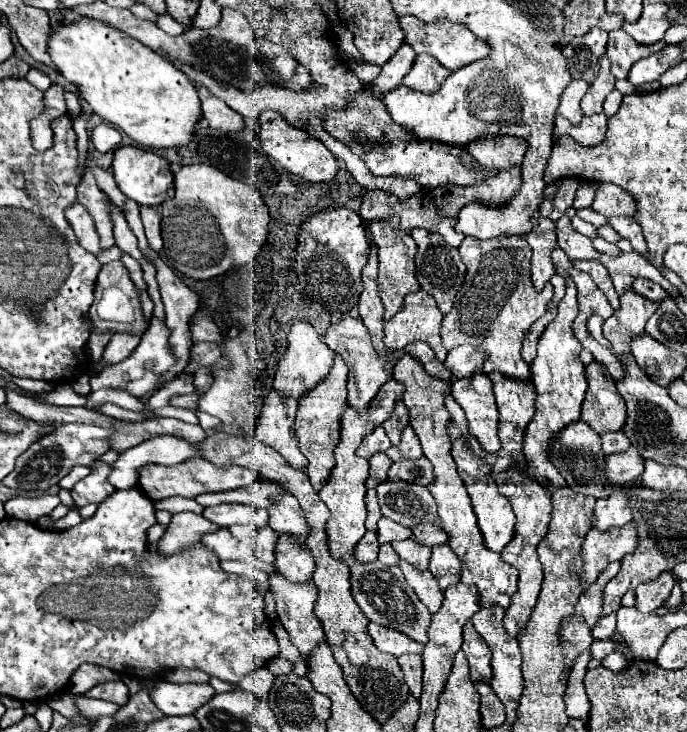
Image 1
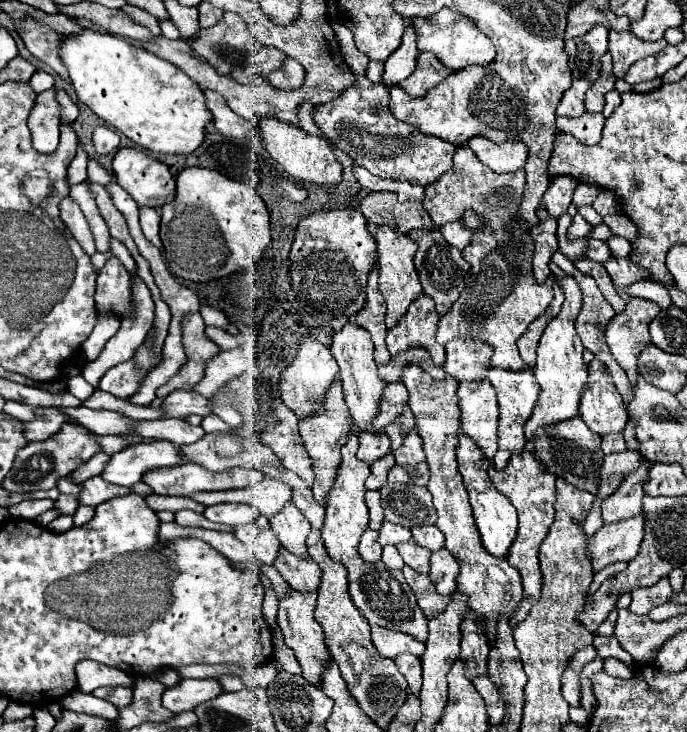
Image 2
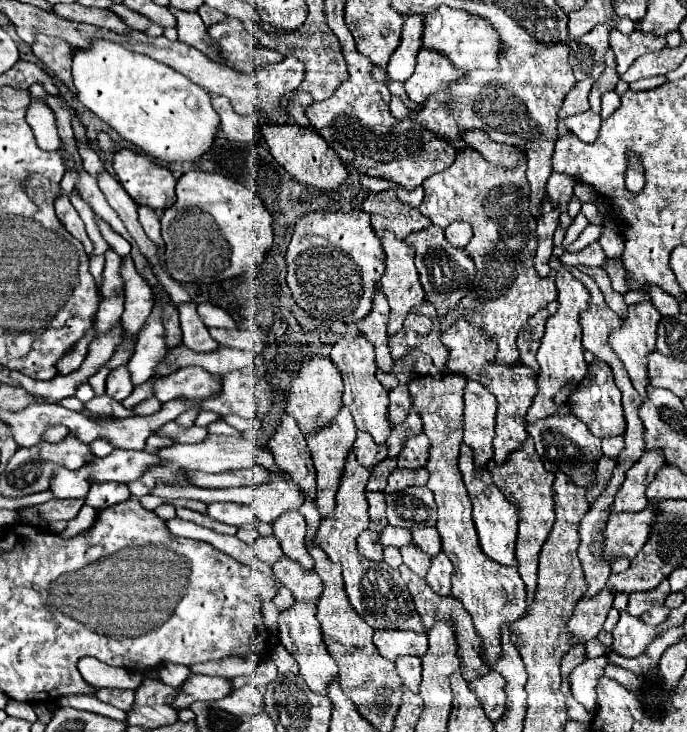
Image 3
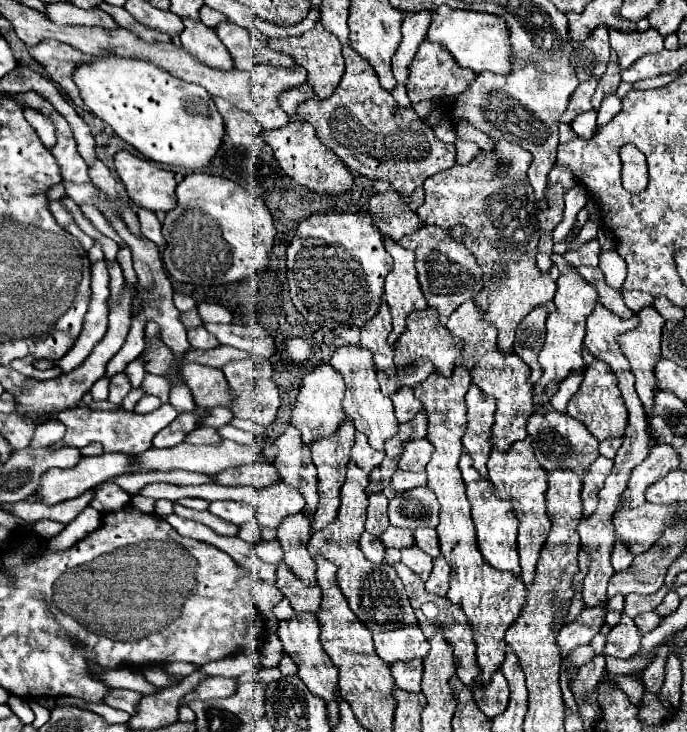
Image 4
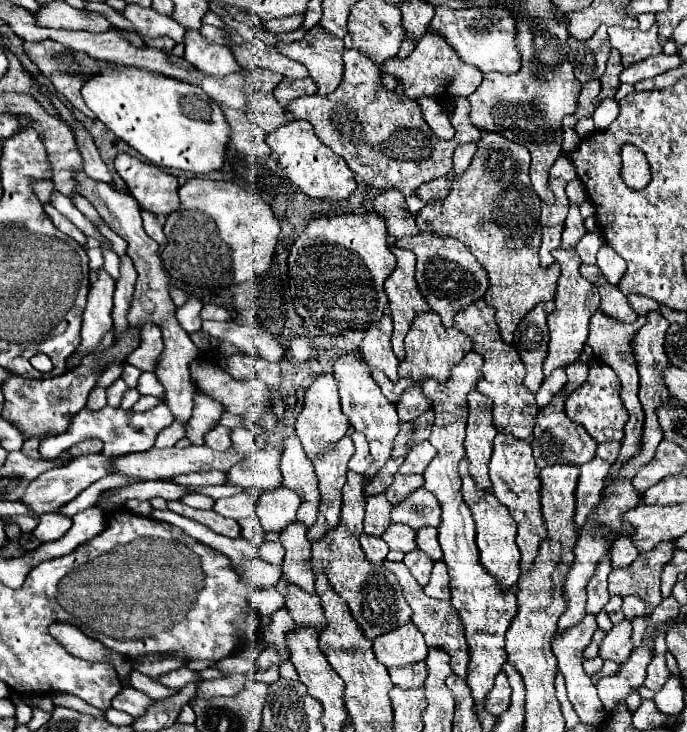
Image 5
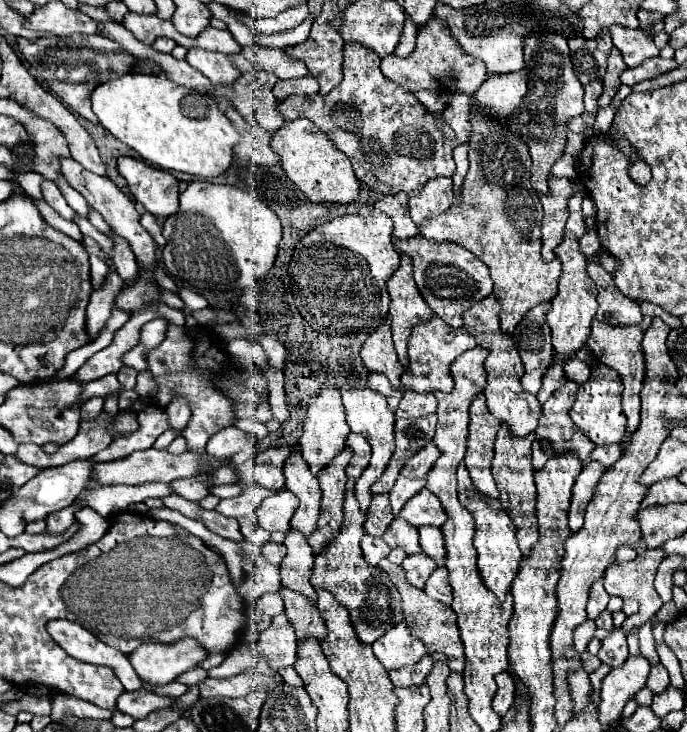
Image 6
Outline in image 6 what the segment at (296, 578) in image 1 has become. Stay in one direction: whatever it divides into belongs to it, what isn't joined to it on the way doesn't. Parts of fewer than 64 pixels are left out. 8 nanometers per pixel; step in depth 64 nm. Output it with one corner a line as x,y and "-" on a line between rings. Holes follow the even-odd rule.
282,588
280,594
286,604
286,618
294,626
296,640
304,642
306,638
316,638
318,642
322,642
328,632
324,620
320,618
318,608
310,604
302,594
290,592
288,588

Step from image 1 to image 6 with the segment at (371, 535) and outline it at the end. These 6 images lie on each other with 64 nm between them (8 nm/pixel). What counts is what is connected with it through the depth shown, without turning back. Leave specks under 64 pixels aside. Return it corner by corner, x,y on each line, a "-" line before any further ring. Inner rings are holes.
364,534
362,538
362,556
370,566
376,566
382,558
390,554
390,548
382,538
374,538
370,534

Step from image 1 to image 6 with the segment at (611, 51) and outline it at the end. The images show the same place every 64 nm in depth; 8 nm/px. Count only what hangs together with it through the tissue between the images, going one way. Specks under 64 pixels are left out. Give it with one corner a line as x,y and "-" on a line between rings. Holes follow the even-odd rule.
612,26
610,32
612,32
614,46
622,52
622,58
628,68
636,68
646,58
658,56
658,48
654,46
652,36
648,36
644,30

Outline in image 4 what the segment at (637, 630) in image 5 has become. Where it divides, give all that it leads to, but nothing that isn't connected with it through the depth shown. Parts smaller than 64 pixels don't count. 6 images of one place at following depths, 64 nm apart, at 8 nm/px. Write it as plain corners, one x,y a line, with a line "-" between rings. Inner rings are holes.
646,612
646,614
640,614
640,616
634,618
634,624
638,626
638,630
640,630
642,634
650,632
658,622
660,622
660,616
658,616
656,612

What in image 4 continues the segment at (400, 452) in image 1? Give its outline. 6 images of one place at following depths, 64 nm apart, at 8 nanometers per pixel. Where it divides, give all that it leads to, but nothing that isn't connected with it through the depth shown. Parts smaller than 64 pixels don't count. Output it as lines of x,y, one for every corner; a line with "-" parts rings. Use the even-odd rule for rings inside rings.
422,438
422,440
412,440
406,444
402,456
400,456
400,470
410,470
410,472
422,472
434,452
434,446

